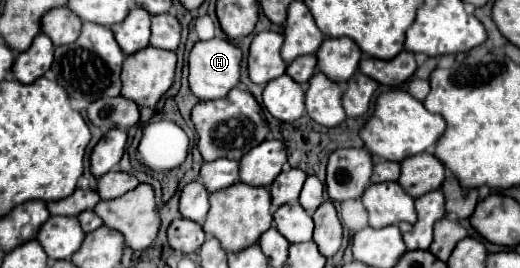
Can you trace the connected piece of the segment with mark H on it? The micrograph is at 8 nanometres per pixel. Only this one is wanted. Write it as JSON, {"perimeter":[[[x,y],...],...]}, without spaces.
{"perimeter":[[[210,39],[210,41],[198,41],[188,59],[190,67],[190,91],[200,99],[200,101],[210,101],[210,99],[224,99],[230,89],[238,87],[240,83],[240,63],[242,63],[242,51],[228,39]]]}

